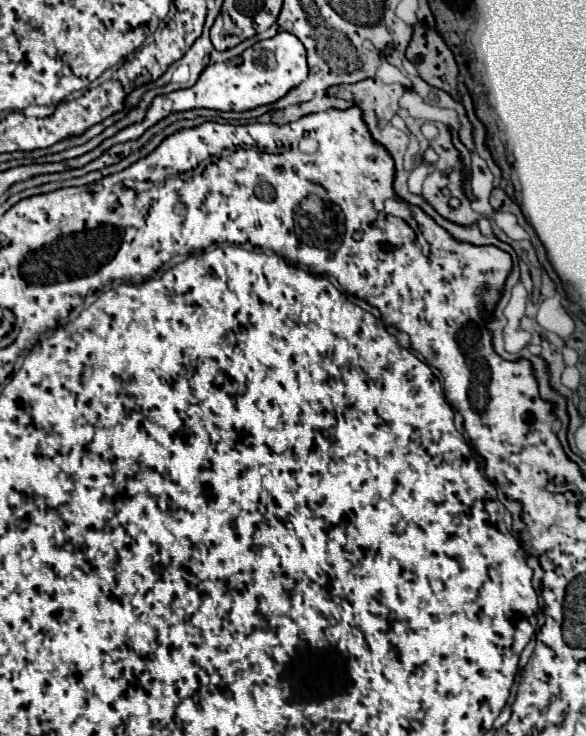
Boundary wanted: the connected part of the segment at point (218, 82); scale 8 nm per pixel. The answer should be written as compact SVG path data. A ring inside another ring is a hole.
M278 32L270 40L260 40L252 48L248 48L242 56L210 64L198 78L198 82L192 88L176 90L172 94L166 94L174 102L174 112L180 110L192 110L192 108L210 108L210 110L252 110L262 104L272 104L278 98L282 98L290 88L298 86L308 76L308 64L306 64L306 50L302 42L290 34L290 32Z

